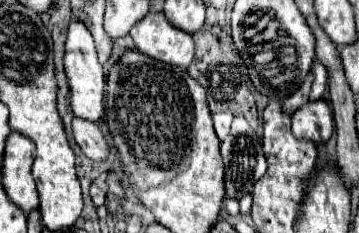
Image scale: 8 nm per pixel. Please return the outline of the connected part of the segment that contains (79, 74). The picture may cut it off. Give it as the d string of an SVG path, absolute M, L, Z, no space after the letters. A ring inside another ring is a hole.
M72 20L68 28L68 40L66 40L66 54L64 54L64 68L70 82L70 98L72 98L72 110L74 116L98 122L104 114L104 68L98 62L98 54L94 48L94 40L84 24Z

